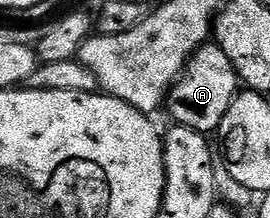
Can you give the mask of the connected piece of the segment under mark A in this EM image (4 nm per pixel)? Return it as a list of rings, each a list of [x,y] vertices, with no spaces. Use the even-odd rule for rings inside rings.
[[[216,43],[201,45],[186,64],[182,76],[170,89],[168,110],[171,122],[197,133],[213,134],[220,127],[224,115],[228,115],[228,107],[232,107],[239,92],[240,82],[237,71],[232,67],[232,59],[228,59],[228,55],[224,55]]]

